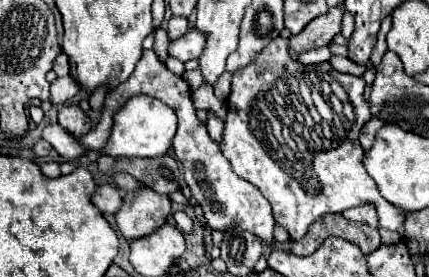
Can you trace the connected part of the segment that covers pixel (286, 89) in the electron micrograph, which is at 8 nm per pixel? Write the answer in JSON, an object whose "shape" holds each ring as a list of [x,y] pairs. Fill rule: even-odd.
{"shape":[[[285,38],[271,40],[271,44],[267,46],[267,50],[263,50],[255,58],[255,62],[251,62],[249,66],[233,72],[231,96],[227,100],[225,130],[223,130],[223,138],[219,142],[221,152],[231,162],[233,172],[239,178],[251,182],[255,188],[259,188],[259,192],[269,200],[269,204],[273,208],[275,222],[279,222],[281,226],[287,228],[291,240],[301,240],[307,234],[307,228],[313,222],[317,222],[319,218],[323,218],[325,214],[337,214],[337,212],[343,212],[347,208],[355,208],[355,206],[361,206],[361,204],[371,204],[371,206],[377,208],[379,226],[381,228],[387,228],[387,230],[395,230],[397,232],[403,226],[405,214],[399,208],[391,206],[379,194],[379,190],[375,188],[373,178],[367,174],[367,170],[363,166],[365,150],[359,144],[359,132],[367,124],[367,120],[372,118],[371,110],[369,109],[369,100],[365,100],[363,92],[365,92],[365,80],[363,78],[335,72],[329,62],[317,64],[317,66],[301,66],[299,62],[295,62],[291,58],[291,54],[289,54],[289,44],[287,44]],[[321,72],[327,72],[337,82],[341,82],[341,86],[347,92],[347,96],[349,96],[349,100],[351,100],[351,104],[355,110],[355,124],[353,124],[353,128],[345,134],[345,140],[337,148],[331,148],[331,150],[317,148],[317,144],[311,138],[309,122],[293,122],[295,112],[301,114],[301,102],[299,102],[299,96],[297,96],[299,82],[305,80],[305,78],[309,78],[309,76],[321,74]]]}

